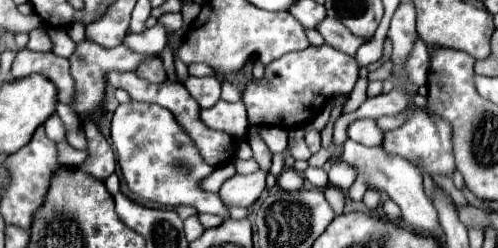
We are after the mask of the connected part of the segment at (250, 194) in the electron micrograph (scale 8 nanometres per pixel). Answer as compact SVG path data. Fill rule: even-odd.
M264 171L252 175L234 175L224 181L218 195L226 207L250 207L266 189L266 175Z

